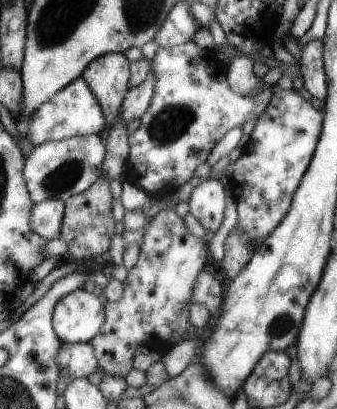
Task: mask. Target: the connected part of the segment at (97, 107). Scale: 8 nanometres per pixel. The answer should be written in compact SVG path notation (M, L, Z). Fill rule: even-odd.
M80 77L61 91L53 101L41 107L39 111L35 111L31 141L35 143L35 146L39 146L43 145L45 141L61 141L75 136L101 135L105 129L107 129L105 108L87 79Z

